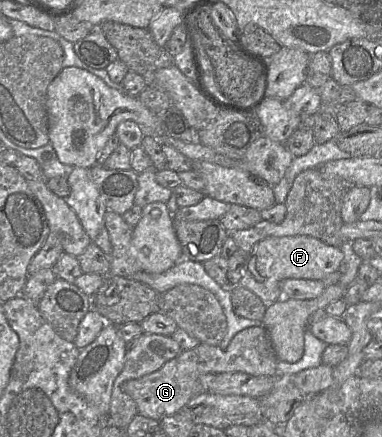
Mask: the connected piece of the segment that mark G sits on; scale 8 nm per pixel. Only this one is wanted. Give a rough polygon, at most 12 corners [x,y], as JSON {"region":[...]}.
{"region":[[261,324],[222,349],[200,343],[123,384],[161,421],[201,393],[207,373],[279,375]]}

